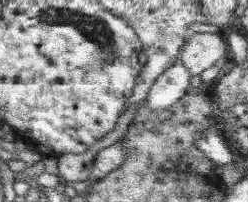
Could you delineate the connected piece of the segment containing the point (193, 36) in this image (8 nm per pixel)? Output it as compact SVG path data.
M190 33L180 58L192 75L200 76L219 65L226 53L229 53L229 43L220 33Z

